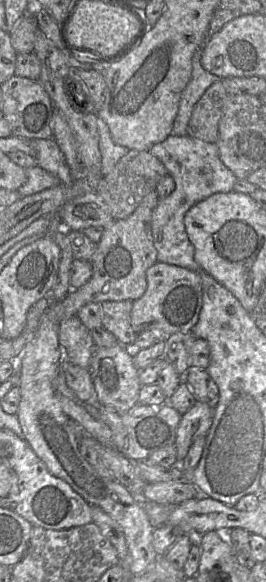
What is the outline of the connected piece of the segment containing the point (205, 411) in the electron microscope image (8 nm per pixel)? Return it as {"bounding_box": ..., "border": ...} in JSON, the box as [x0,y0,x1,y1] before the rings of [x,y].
{"bounding_box":[174,401,213,462],"border":[[[199,401],[181,416],[174,442],[178,462],[186,457],[195,440],[205,438],[212,421],[213,409]]]}

